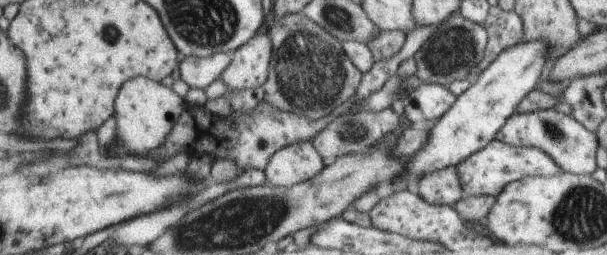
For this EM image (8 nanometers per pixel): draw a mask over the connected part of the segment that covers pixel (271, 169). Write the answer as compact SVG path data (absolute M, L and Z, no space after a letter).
M299 141L277 151L264 168L266 183L284 188L314 179L324 168L316 147L317 142Z

